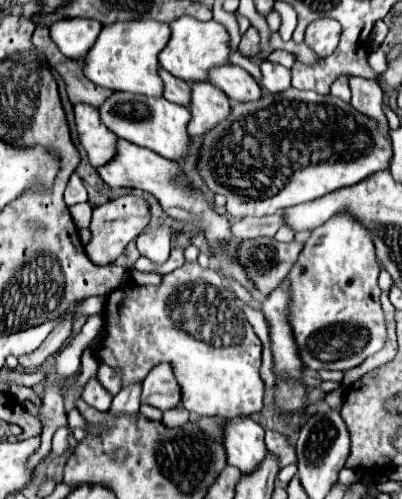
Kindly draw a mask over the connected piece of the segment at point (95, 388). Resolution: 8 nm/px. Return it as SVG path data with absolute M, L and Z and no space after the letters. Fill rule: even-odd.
M93 377L93 379L85 385L81 399L83 399L87 405L95 407L97 411L107 411L109 405L111 405L111 399L113 399L113 397L101 387L101 383L97 381L97 377Z

